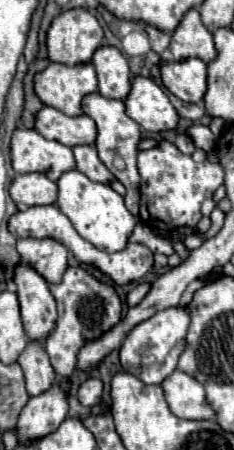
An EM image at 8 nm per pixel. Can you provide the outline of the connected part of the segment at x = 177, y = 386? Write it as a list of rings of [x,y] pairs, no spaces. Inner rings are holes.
[[[174,370],[162,384],[168,406],[172,406],[172,414],[186,420],[210,420],[214,418],[214,410],[208,406],[204,396],[204,386],[196,382],[190,374]]]

